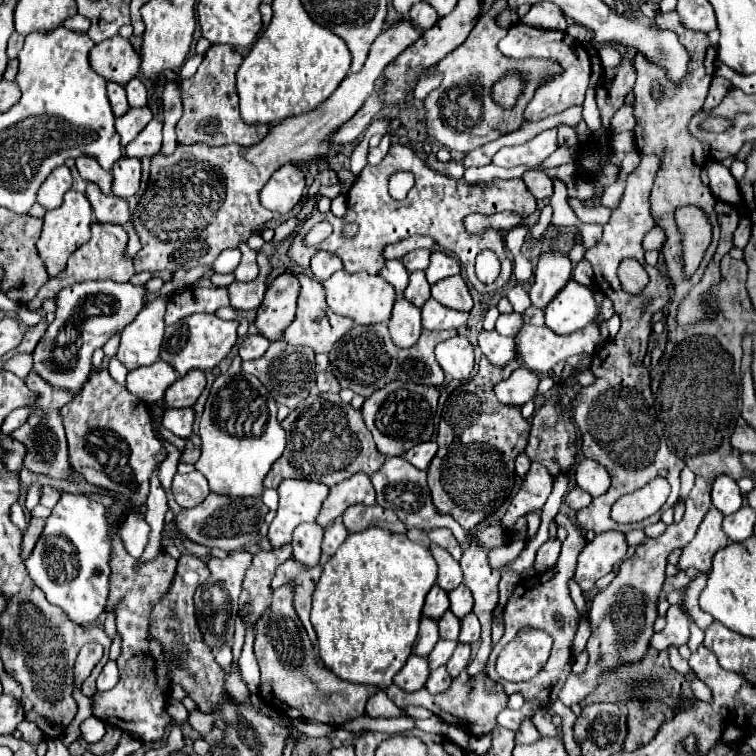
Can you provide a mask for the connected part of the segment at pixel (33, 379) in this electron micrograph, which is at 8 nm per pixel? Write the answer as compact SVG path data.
M33 370L25 378L25 384L29 386L31 392L37 394L37 400L31 404L31 416L27 418L27 422L9 434L11 438L19 440L27 448L25 458L23 458L25 468L39 476L75 482L77 474L73 472L73 468L69 464L67 438L65 438L65 430L63 430L63 420L61 420L61 408L65 404L69 404L69 400L73 400L75 394L65 392L63 388L53 388L49 382L45 382L41 376L37 376L37 372L33 372Z

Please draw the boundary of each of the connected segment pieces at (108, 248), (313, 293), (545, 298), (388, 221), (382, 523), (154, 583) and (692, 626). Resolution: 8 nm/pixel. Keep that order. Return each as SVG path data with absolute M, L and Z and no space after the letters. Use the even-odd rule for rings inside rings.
M101 222L91 224L89 242L83 244L81 248L77 248L69 256L69 262L67 262L65 270L59 272L57 278L51 278L27 306L31 310L39 310L43 300L55 300L57 292L61 288L67 288L67 286L73 286L77 282L85 282L85 280L107 280L109 278L109 280L115 280L115 282L129 282L129 278L135 274L135 268L133 268L133 262L123 256L125 248L127 248L127 232L123 230L123 226L101 224Z
M295 272L295 278L299 280L301 284L301 290L299 290L299 304L297 304L297 316L295 320L287 326L285 334L283 334L283 340L289 342L289 344L299 344L299 346L309 346L315 350L315 354L323 352L327 354L333 344L345 336L351 326L353 326L353 320L349 318L343 318L339 314L335 314L333 310L329 310L327 302L325 302L325 290L323 290L323 284L311 276L305 276L301 272Z
M551 246L549 250L541 252L535 270L535 282L529 290L531 304L543 310L553 300L553 296L567 284L571 270L573 262L569 260L565 250Z
M391 144L387 156L383 158L381 164L371 166L367 164L355 184L351 186L349 194L347 194L347 216L345 218L337 218L331 212L313 212L311 218L307 218L289 248L289 256L291 260L301 266L301 268L309 268L309 260L317 250L329 250L333 254L337 254L343 260L345 272L369 272L369 274L379 274L379 270L383 268L383 246L391 244L391 242L401 242L403 238L415 236L415 234L425 234L429 238L435 240L435 244L439 244L445 250L451 250L453 254L457 254L457 258L463 262L465 272L469 282L475 286L477 292L481 294L489 294L495 292L499 288L503 288L509 282L513 264L505 254L503 248L503 232L497 232L493 228L489 228L489 232L479 232L477 236L469 236L469 232L463 226L463 218L467 214L479 212L485 216L497 214L497 212L512 211L522 214L526 217L535 212L535 196L527 190L527 186L523 188L523 180L521 178L513 178L513 180L493 180L493 182L479 182L479 184L467 184L465 180L455 180L443 174L437 174L433 170L429 170L425 166L425 162L407 146L403 144ZM399 170L407 170L411 174L415 174L415 186L413 190L407 194L405 200L397 202L389 196L387 192L387 180L391 172L399 172ZM321 220L327 220L333 226L333 234L323 240L317 246L307 246L303 242L305 234ZM347 222L355 222L359 224L359 232L353 238L343 238L341 236L341 228ZM481 250L493 250L499 260L501 260L501 274L493 284L483 284L477 280L475 276L475 256Z
M357 504L353 508L347 508L345 516L343 516L343 524L349 532L361 532L371 526L385 528L389 532L399 532L399 534L407 532L407 528L401 524L397 514L393 510L385 510L381 506Z
M119 528L111 530L113 538L113 552L111 552L111 592L107 610L111 610L117 604L117 632L123 638L123 652L117 660L121 680L115 688L107 692L97 692L93 696L93 714L101 718L103 722L135 734L141 742L159 742L165 734L169 720L167 714L167 700L169 700L169 676L167 676L167 664L161 650L161 644L153 640L149 634L149 612L159 602L159 598L169 590L177 560L171 558L167 552L159 554L153 562L147 562L145 566L139 566L137 560L133 560L119 538Z
M687 614L687 618L689 618L689 630L691 630L691 636L689 636L689 648L695 652L697 648L699 648L699 644L703 642L703 630L693 622L693 618Z

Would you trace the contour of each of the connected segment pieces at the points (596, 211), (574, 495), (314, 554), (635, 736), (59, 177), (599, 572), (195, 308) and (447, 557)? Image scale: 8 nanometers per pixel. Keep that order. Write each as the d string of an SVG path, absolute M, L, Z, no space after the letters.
M569 200L569 206L575 210L575 214L581 222L595 222L595 224L603 226L611 218L611 208L605 208L601 204L593 204L593 206L585 208L579 200Z
M573 486L573 488L567 492L565 502L567 502L567 506L569 506L571 510L577 512L577 510L585 508L585 506L591 502L591 496L589 496L585 490L581 490L579 486Z
M315 522L301 524L293 532L293 560L299 562L303 568L313 568L319 564L321 558L321 542L323 542L323 528Z
M631 700L627 714L627 738L623 750L637 750L659 732L661 724L673 718L673 710L665 706L661 700Z
M67 166L55 168L49 178L41 184L39 192L37 192L37 202L45 208L45 210L53 210L59 208L63 204L63 194L71 188L71 172Z
M601 532L597 534L579 554L575 568L575 582L583 592L589 592L599 578L609 574L615 564L627 554L627 540L623 532Z
M191 286L169 298L167 312L165 312L165 324L175 324L181 318L187 318L197 312L213 314L221 306L229 306L227 288Z
M429 544L431 548L431 554L433 558L437 560L437 566L439 566L439 576L437 576L437 584L445 590L445 592L451 592L453 588L457 588L463 580L463 572L461 572L461 566L459 562L447 552L443 550L441 546L437 544Z

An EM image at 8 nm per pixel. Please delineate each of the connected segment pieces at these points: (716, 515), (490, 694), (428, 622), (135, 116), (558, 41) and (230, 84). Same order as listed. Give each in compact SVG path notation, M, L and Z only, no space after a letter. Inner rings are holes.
M711 508L705 514L695 538L683 548L683 554L679 560L681 570L687 570L691 566L701 570L703 574L711 570L711 560L715 552L729 544L729 538L725 536L721 522L723 522L723 514L717 508Z
M465 670L459 674L459 678L455 678L451 682L451 686L443 694L429 694L425 688L411 694L411 692L403 692L395 684L385 688L385 692L395 702L395 706L399 706L399 708L405 708L405 706L427 708L435 716L443 718L447 724L465 728L465 732L469 732L469 734L489 734L497 726L497 720L495 720L497 714L507 706L507 700L509 700L509 696L501 688L501 684L493 682L489 676L481 676L481 674L469 676Z
M423 616L423 618L421 618L419 636L417 636L417 642L415 642L415 646L413 646L413 654L417 654L417 656L427 656L427 654L433 650L433 646L437 644L437 640L439 640L437 622L431 620L431 618L427 618L427 616Z
M129 108L129 112L121 118L115 120L115 128L121 136L121 148L125 148L149 122L151 122L153 114L151 110L145 108Z
M513 24L507 32L507 36L499 42L499 50L505 56L511 58L527 58L527 56L537 56L537 58L557 58L563 66L563 74L555 76L549 84L539 86L539 90L535 92L533 100L529 102L527 110L525 110L525 120L527 122L537 122L543 120L545 116L563 112L571 106L583 104L585 100L585 86L589 84L589 54L583 48L581 42L577 42L575 38L571 38L567 32L559 32L559 30L543 30L543 28L531 28L527 24Z
M221 44L211 46L197 70L197 74L189 80L181 82L183 88L183 116L177 122L177 142L179 144L239 144L253 146L265 138L269 132L267 124L245 124L239 116L239 98L235 88L235 72L243 60L243 54L233 46Z

